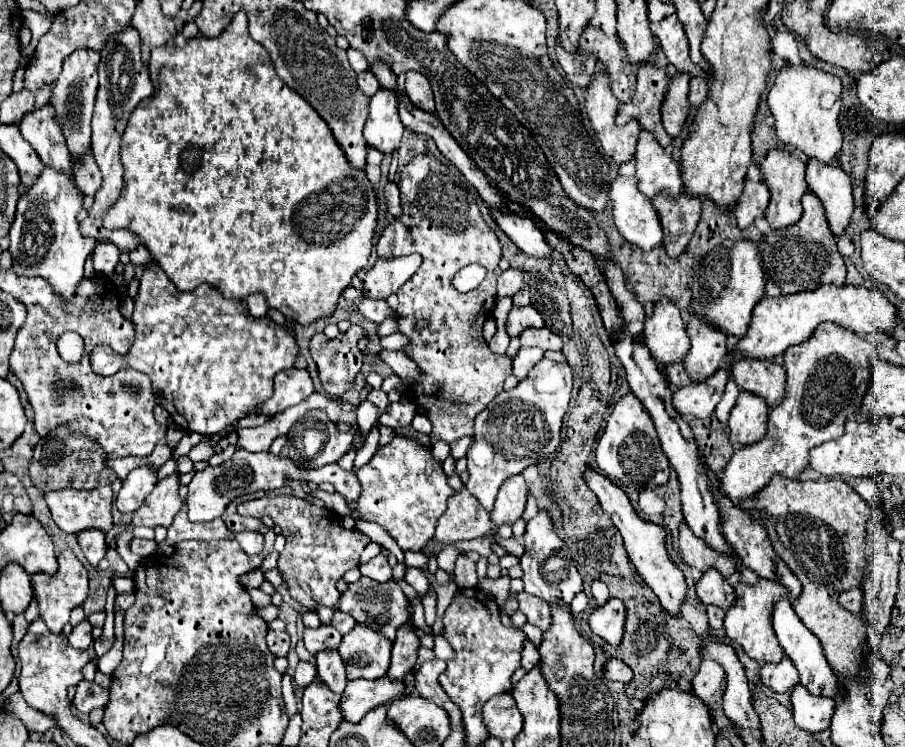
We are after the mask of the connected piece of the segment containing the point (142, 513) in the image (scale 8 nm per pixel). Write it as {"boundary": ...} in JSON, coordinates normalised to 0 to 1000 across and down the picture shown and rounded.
{"boundary":[[[191,633],[171,649],[160,673],[147,687],[147,705],[187,705],[191,700],[191,692],[202,679],[196,636]]]}

